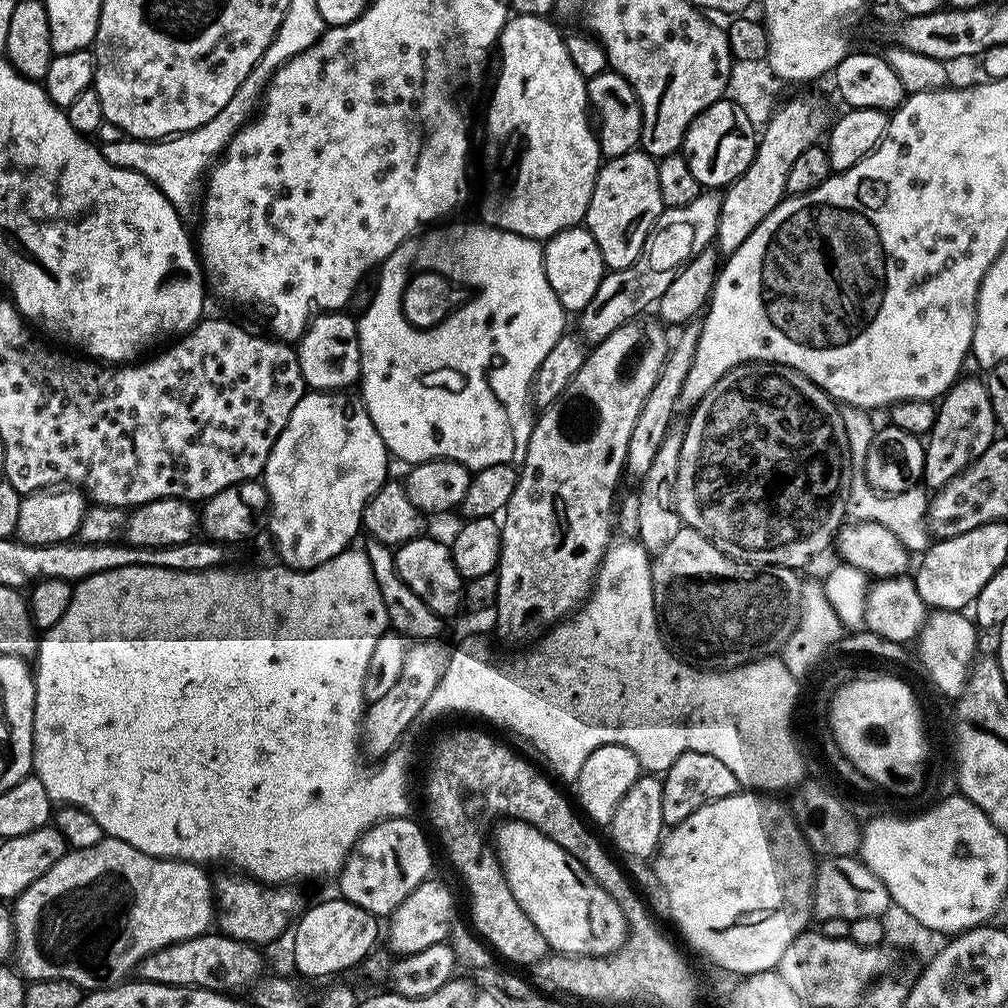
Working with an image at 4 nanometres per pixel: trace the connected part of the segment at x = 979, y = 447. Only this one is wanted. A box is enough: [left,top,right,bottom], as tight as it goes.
[923,378,998,490]

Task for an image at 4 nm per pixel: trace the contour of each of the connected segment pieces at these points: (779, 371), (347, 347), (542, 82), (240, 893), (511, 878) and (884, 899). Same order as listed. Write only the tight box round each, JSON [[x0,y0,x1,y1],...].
[[676,362,852,570],[294,311,362,392],[483,15,602,241],[214,874,305,946],[494,818,628,956],[812,856,890,922]]

